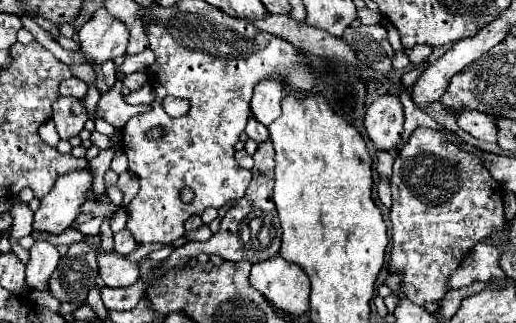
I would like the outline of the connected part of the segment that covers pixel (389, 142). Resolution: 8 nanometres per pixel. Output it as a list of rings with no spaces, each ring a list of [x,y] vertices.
[[[389,94],[379,96],[367,108],[365,130],[377,150],[395,150],[403,142],[403,106],[399,98]]]

